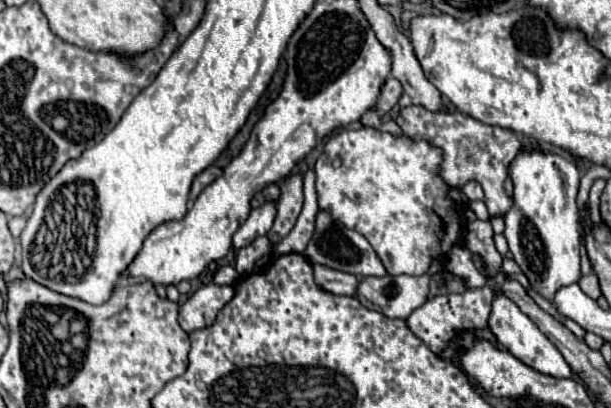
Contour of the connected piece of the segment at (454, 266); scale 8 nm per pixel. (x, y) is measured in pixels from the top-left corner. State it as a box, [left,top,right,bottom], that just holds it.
[445,244,485,288]

